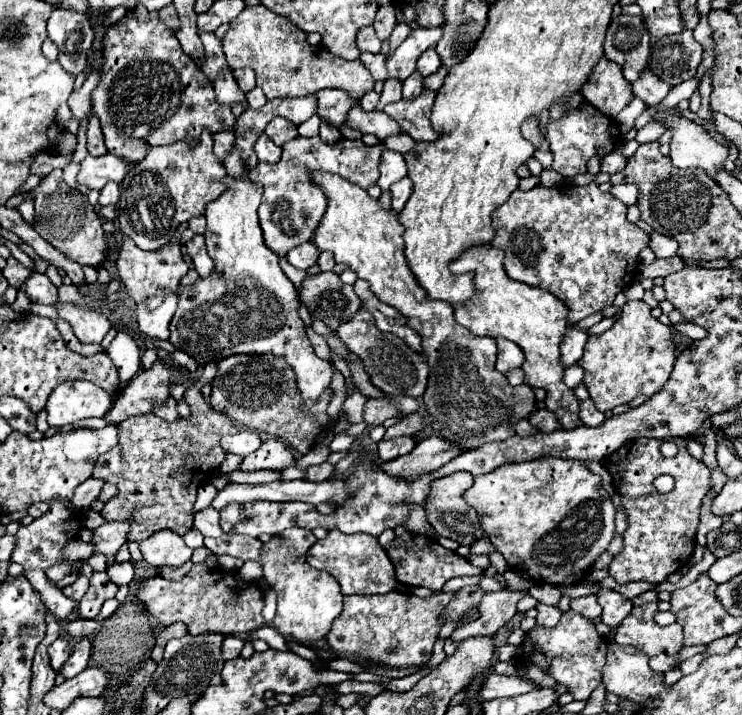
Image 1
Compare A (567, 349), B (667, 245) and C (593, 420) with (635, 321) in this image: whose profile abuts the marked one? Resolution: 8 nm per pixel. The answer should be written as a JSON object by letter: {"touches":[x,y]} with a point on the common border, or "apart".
{"A":{"touches":[583,349]},"B":"apart","C":{"touches":[596,405]}}

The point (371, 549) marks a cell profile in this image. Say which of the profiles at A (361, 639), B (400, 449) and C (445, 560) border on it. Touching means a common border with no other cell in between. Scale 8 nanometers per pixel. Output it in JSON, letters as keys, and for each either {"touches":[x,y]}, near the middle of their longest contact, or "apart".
{"A":{"touches":[368,594]},"B":"apart","C":{"touches":[393,566]}}

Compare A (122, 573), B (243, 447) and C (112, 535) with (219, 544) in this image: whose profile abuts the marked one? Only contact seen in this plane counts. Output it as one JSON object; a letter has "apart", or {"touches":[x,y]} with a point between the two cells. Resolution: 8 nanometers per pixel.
{"A":"apart","B":"apart","C":"apart"}

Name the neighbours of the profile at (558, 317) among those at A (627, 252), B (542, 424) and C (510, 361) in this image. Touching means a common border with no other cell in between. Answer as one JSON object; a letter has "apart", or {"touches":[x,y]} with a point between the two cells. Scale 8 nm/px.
{"A":{"touches":[529,284]},"B":{"touches":[555,416]},"C":{"touches":[517,345]}}

